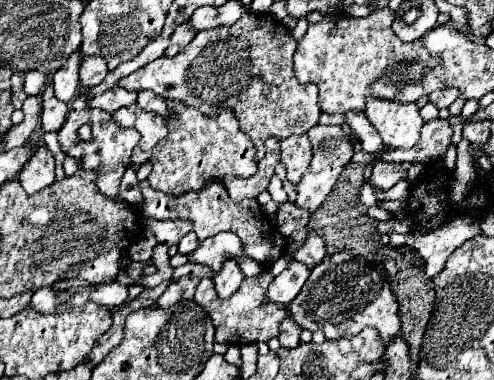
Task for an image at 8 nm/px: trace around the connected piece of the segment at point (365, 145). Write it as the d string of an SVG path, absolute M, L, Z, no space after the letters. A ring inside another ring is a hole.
M352 110L352 112L344 112L344 118L346 118L346 124L354 130L354 134L358 136L360 144L362 144L362 150L364 152L382 152L386 146L382 144L376 128L372 128L372 124L368 122L368 118L364 116L364 112L358 112L358 110Z

